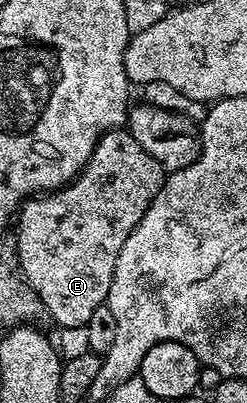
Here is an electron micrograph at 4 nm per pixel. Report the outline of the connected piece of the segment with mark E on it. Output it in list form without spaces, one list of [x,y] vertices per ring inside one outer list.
[[[130,130],[106,131],[73,182],[42,197],[32,197],[19,208],[17,249],[21,269],[37,297],[41,297],[52,320],[56,319],[63,327],[83,329],[97,308],[106,304],[121,245],[129,241],[129,233],[133,233],[141,217],[145,217],[145,209],[149,209],[153,197],[157,197],[157,193],[163,188],[164,178],[163,166],[153,157],[149,157],[145,149],[141,149],[139,142],[131,136]]]

